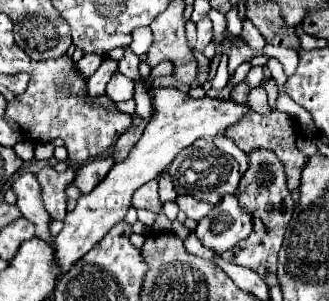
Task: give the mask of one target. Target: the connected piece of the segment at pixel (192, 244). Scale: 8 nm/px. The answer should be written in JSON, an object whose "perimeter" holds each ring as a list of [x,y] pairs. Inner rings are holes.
{"perimeter":[[[190,233],[184,239],[184,247],[186,247],[186,251],[190,251],[192,255],[198,255],[198,257],[206,257],[206,259],[212,259],[214,257],[214,253],[210,249],[206,249],[198,239],[194,239],[194,233]]]}

